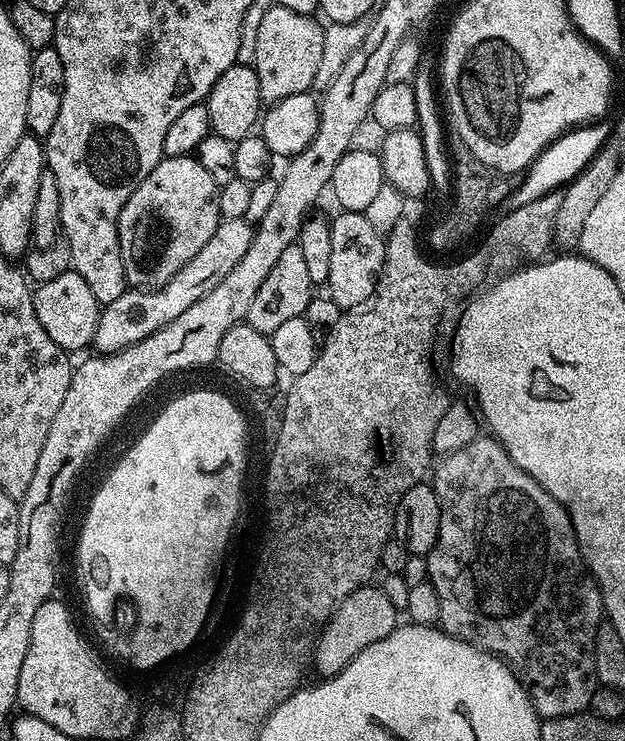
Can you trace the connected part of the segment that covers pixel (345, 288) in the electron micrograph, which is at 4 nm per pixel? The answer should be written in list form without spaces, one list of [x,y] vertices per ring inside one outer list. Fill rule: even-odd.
[[[337,211],[336,217],[330,220],[330,274],[326,285],[327,295],[341,310],[358,306],[358,302],[366,302],[370,294],[374,294],[380,271],[384,265],[385,237],[372,227],[363,212]]]

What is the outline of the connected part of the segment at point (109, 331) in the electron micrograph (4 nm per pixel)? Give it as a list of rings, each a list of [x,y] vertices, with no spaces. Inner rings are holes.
[[[247,219],[221,220],[210,242],[206,242],[206,246],[202,246],[202,250],[198,250],[198,254],[194,254],[194,258],[190,258],[190,262],[186,262],[186,266],[182,266],[182,270],[178,270],[178,274],[174,274],[174,278],[170,278],[168,284],[147,290],[132,288],[124,292],[122,298],[103,305],[92,339],[95,351],[100,354],[117,352],[146,338],[154,330],[166,326],[166,322],[174,322],[174,318],[178,318],[182,310],[194,306],[198,298],[202,298],[211,288],[218,286],[218,282],[222,282],[222,278],[226,278],[226,274],[230,274],[230,270],[238,266],[242,254],[250,250],[253,231],[253,225]]]

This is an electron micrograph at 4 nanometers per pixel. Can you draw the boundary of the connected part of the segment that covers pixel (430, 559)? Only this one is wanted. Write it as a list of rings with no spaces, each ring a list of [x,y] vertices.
[[[488,434],[443,457],[435,465],[430,483],[440,503],[438,538],[426,556],[428,580],[438,590],[442,606],[439,627],[499,656],[527,688],[534,710],[544,720],[587,713],[598,687],[596,635],[606,613],[604,596],[584,562],[570,514]]]

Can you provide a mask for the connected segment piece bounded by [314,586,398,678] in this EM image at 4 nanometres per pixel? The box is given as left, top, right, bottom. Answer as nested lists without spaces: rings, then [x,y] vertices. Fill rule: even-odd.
[[[365,586],[359,588],[357,592],[347,596],[341,604],[337,604],[332,617],[325,624],[323,632],[320,633],[320,639],[314,653],[314,668],[321,673],[321,677],[336,676],[343,668],[350,666],[350,662],[354,662],[354,658],[358,658],[358,654],[362,654],[362,650],[366,650],[366,646],[370,646],[374,642],[378,642],[382,638],[386,638],[398,626],[398,611],[391,604],[390,598],[386,596],[380,586]]]

